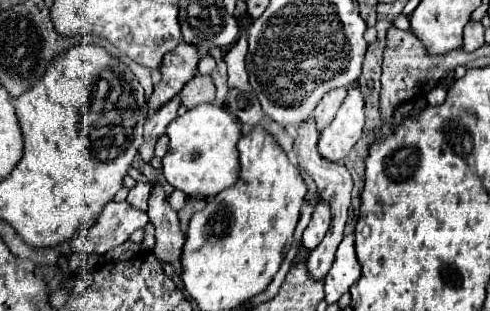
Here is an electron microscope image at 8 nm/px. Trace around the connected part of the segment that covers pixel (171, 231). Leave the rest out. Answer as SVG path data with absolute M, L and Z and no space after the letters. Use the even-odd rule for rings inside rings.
M153 184L147 208L149 220L155 226L155 248L153 254L159 262L175 264L181 258L181 250L185 244L185 236L179 228L179 216L169 206L167 194L159 184Z

